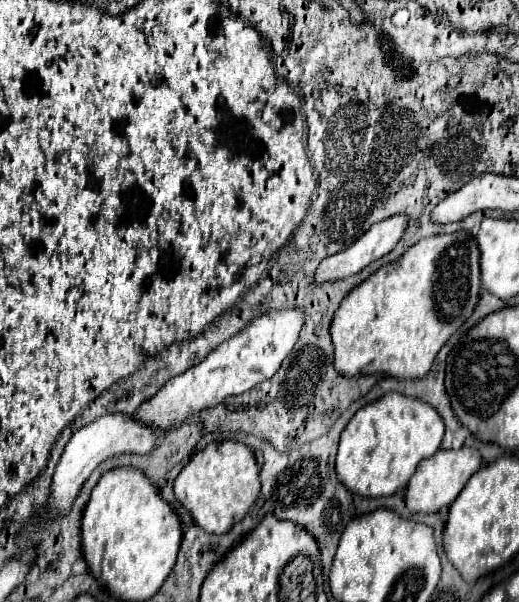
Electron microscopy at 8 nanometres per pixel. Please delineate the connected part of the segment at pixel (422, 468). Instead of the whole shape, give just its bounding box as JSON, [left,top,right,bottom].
[405,447,483,513]

